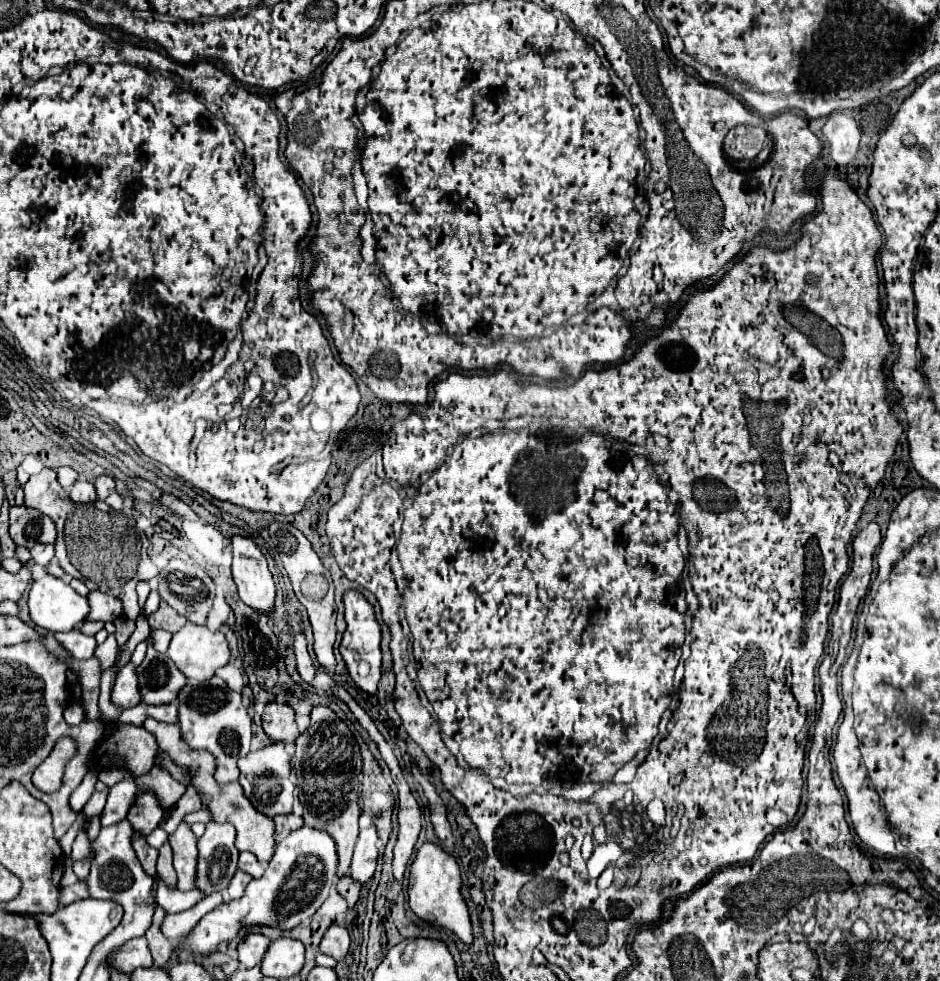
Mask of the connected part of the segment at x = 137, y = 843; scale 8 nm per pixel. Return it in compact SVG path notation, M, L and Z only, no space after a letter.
M134 834L134 838L132 838L132 846L134 846L134 850L136 850L136 856L138 856L138 860L140 860L140 864L142 864L142 868L144 868L144 872L148 874L148 876L156 876L156 860L158 860L158 850L156 848L152 848L152 846L148 846L146 844L146 840L144 838L140 838L138 834Z

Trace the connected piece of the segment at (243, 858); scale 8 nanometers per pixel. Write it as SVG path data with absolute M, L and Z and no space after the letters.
M240 852L240 860L238 860L238 868L252 874L254 878L260 878L264 874L264 868L260 866L258 858L254 854L248 854L248 852Z

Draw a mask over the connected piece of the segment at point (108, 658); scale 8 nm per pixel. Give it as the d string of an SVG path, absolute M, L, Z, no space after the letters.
M108 636L106 642L102 642L94 652L94 656L100 658L100 662L102 662L102 670L110 668L116 662L116 654L118 654L118 644L116 644L114 636Z

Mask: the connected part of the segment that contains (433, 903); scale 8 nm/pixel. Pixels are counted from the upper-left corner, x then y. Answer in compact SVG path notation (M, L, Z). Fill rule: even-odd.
M424 842L410 868L410 882L408 882L410 908L420 918L428 922L436 922L436 926L452 930L464 944L472 944L470 910L460 890L462 890L462 878L460 878L460 866L456 858L444 852L438 844Z

